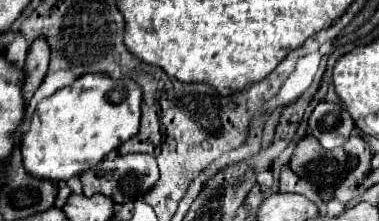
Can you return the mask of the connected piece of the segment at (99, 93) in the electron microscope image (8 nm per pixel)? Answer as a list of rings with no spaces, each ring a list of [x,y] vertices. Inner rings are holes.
[[[86,73],[78,77],[72,85],[56,91],[54,95],[36,105],[30,125],[22,133],[20,141],[24,169],[32,177],[44,177],[52,183],[68,181],[70,177],[80,175],[82,171],[102,161],[110,151],[116,151],[124,141],[128,141],[138,133],[140,103],[142,103],[142,89],[132,79],[112,79],[104,73]]]

